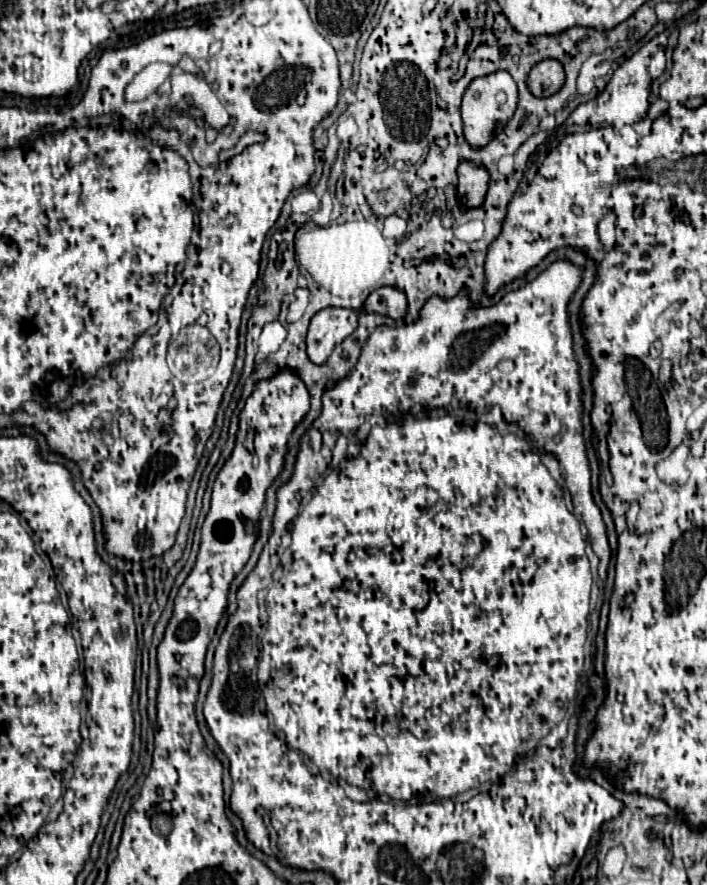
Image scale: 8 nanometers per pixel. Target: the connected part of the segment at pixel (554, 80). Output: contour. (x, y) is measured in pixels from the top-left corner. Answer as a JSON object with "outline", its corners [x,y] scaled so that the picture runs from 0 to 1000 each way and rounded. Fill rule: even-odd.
{"outline":[[[772,66],[761,70],[747,84],[747,99],[755,108],[781,108],[798,95],[798,77],[789,68]]]}

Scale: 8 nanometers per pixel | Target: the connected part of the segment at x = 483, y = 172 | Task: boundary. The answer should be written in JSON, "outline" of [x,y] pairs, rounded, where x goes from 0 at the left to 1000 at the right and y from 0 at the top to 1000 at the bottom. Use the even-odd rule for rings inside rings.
{"outline":[[[653,181],[648,188],[648,224],[656,233],[673,235],[685,228],[685,219],[690,215],[693,197],[685,188],[673,188],[662,181]]]}

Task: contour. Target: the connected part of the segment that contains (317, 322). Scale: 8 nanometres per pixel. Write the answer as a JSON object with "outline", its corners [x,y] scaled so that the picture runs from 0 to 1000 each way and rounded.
{"outline":[[[458,348],[438,362],[433,391],[436,405],[444,411],[458,411],[470,395],[504,373],[506,355],[492,348]]]}

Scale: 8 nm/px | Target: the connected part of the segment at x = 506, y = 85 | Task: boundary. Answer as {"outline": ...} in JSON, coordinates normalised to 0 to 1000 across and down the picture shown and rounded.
{"outline":[[[704,79],[690,86],[670,88],[662,95],[653,111],[653,138],[656,138],[656,154],[662,163],[670,167],[687,165],[690,158],[699,154],[702,145],[716,140],[716,136],[727,131],[730,115],[733,115],[733,99],[727,88],[716,79]]]}

